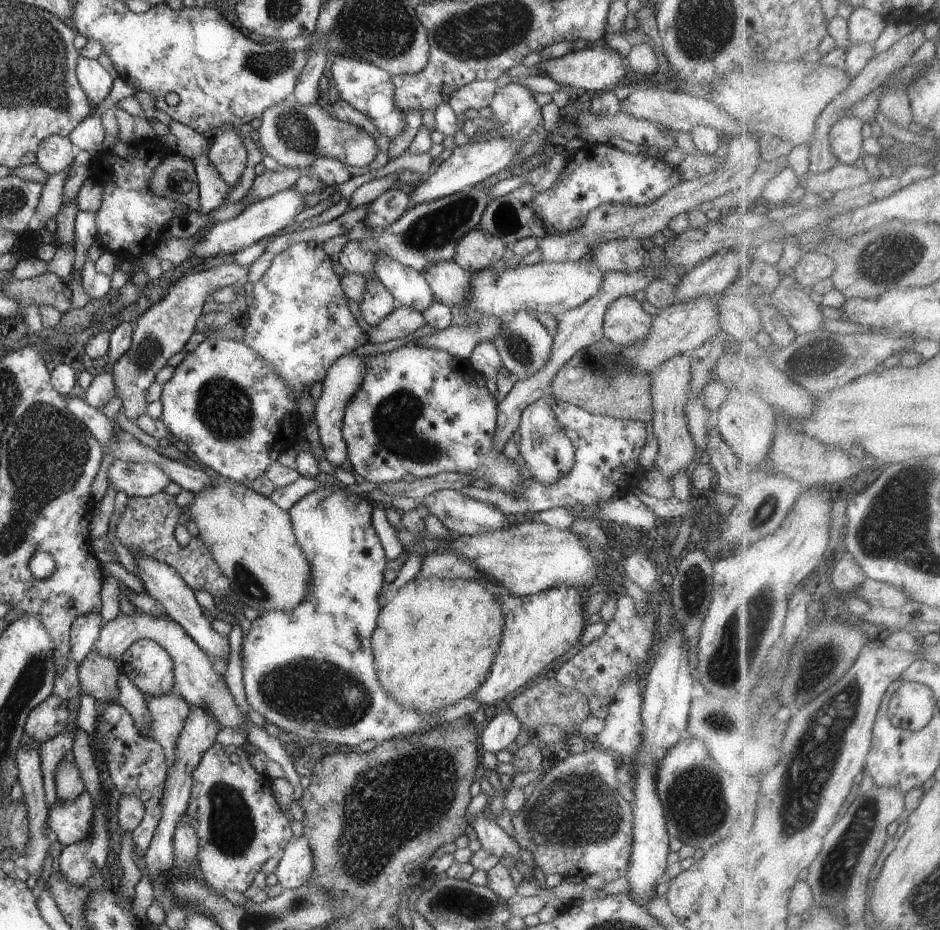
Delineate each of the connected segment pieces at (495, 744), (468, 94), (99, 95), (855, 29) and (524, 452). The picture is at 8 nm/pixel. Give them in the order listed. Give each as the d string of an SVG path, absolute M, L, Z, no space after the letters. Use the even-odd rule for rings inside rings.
M501 706L499 712L480 734L480 749L493 752L495 755L498 751L507 750L508 745L516 740L521 730L521 722L517 716Z
M476 79L455 91L453 100L462 103L464 109L475 108L485 112L490 108L498 86L495 80Z
M78 55L75 73L86 96L95 106L110 94L114 78L107 72L98 59Z
M866 7L853 11L850 17L851 33L856 43L874 43L884 34L888 19Z
M546 397L531 402L526 408L524 408L517 432L518 436L520 436L517 448L520 456L522 456L526 464L528 464L526 467L526 473L536 478L536 480L542 481L543 483L551 483L555 480L559 480L563 474L566 474L572 468L575 461L574 445L565 435L565 432L560 428L554 411L552 410L552 402L550 402Z

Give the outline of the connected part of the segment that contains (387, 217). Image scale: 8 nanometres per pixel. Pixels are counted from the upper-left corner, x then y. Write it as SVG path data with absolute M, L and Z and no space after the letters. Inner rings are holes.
M390 187L368 205L364 224L372 230L386 228L398 220L410 206L409 194L401 189Z

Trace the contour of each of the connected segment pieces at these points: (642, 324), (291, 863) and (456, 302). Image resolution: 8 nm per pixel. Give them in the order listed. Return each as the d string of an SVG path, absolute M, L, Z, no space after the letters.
M634 295L613 300L603 314L604 341L610 345L629 347L647 337L653 318L644 311Z
M294 838L282 850L280 857L275 874L283 889L295 889L309 884L314 870L314 855L306 838Z
M452 259L429 264L423 270L423 277L430 285L436 300L458 309L466 306L470 275L471 273Z

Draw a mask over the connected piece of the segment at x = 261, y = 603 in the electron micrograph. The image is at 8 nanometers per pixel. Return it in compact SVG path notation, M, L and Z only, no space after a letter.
M214 477L207 489L193 493L190 504L184 508L190 520L198 526L200 540L208 547L212 558L230 581L230 589L246 605L262 611L290 610L299 605L307 595L311 581L311 568L297 543L290 515L276 505L271 497L252 490L247 484Z

